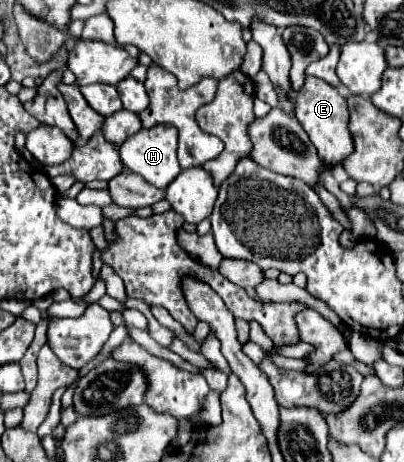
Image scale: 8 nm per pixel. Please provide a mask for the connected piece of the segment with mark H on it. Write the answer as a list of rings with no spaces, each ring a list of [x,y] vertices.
[[[153,126],[153,128],[143,128],[133,138],[127,138],[125,144],[119,148],[123,166],[131,172],[137,172],[145,178],[145,182],[165,190],[169,182],[181,172],[181,166],[177,162],[177,128],[175,126]]]

